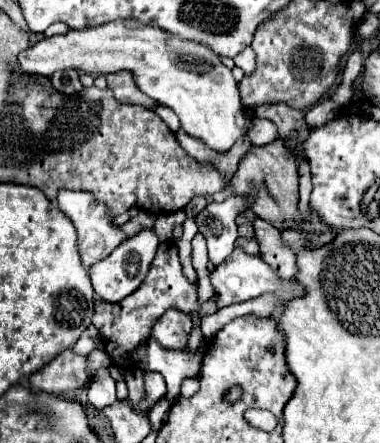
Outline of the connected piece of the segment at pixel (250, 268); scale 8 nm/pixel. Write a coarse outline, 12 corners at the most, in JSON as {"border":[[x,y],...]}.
{"border":[[235,249],[213,269],[219,309],[275,293],[305,295],[297,279],[277,277],[261,257]]}

